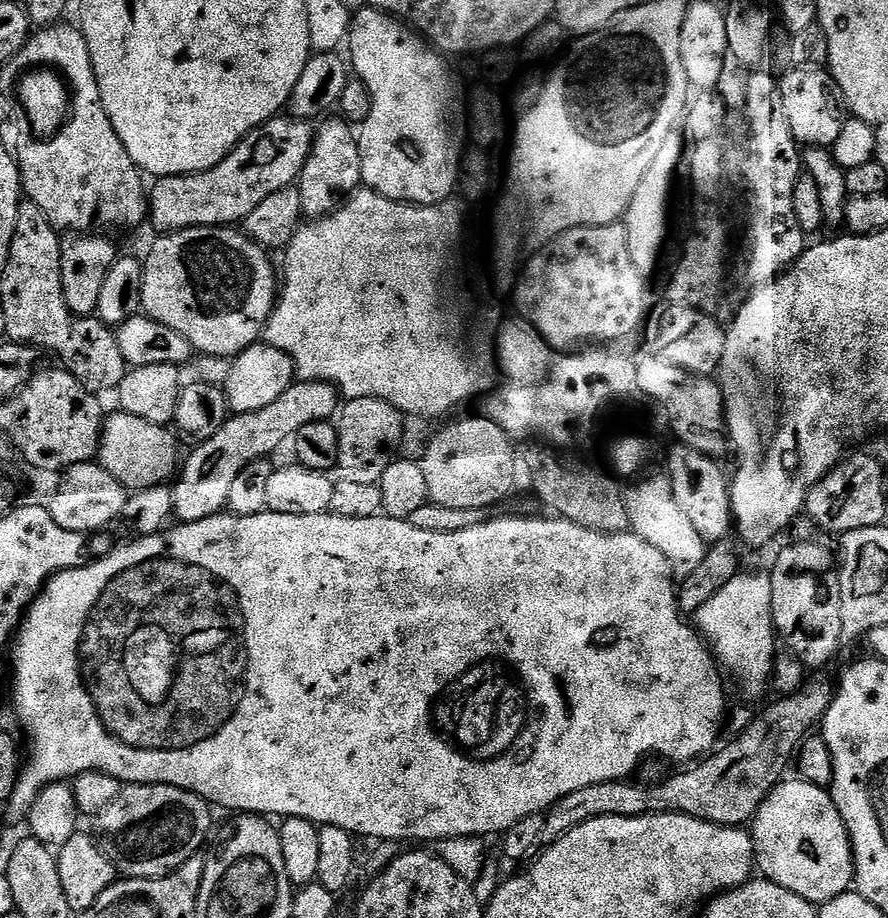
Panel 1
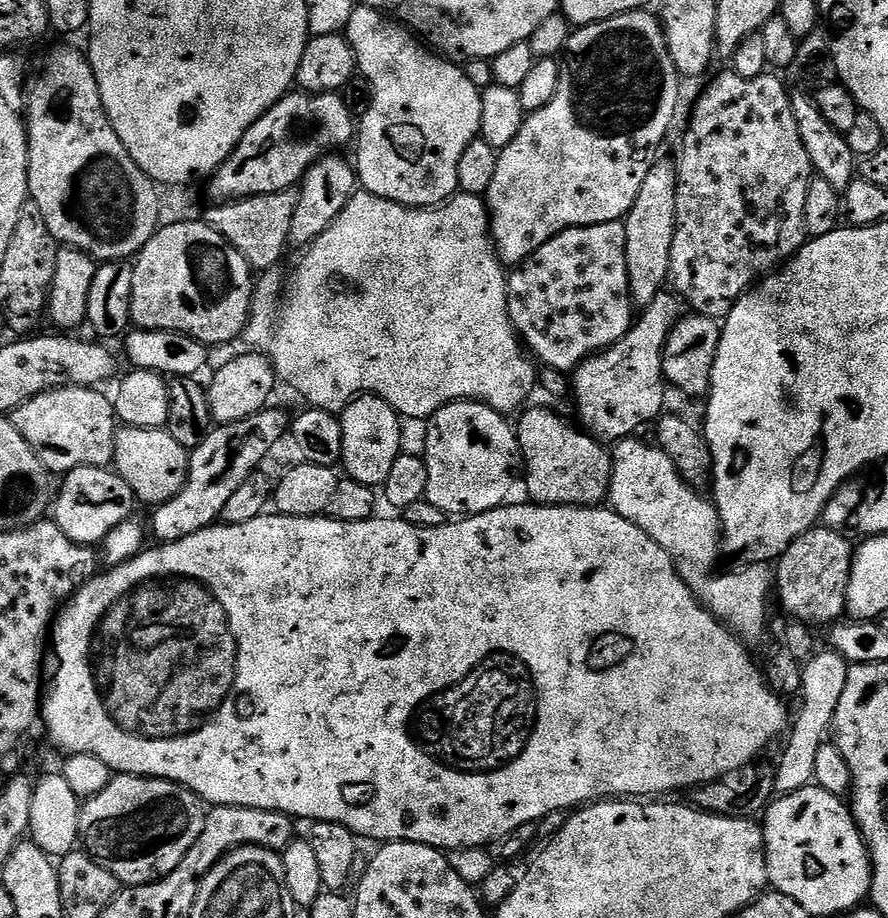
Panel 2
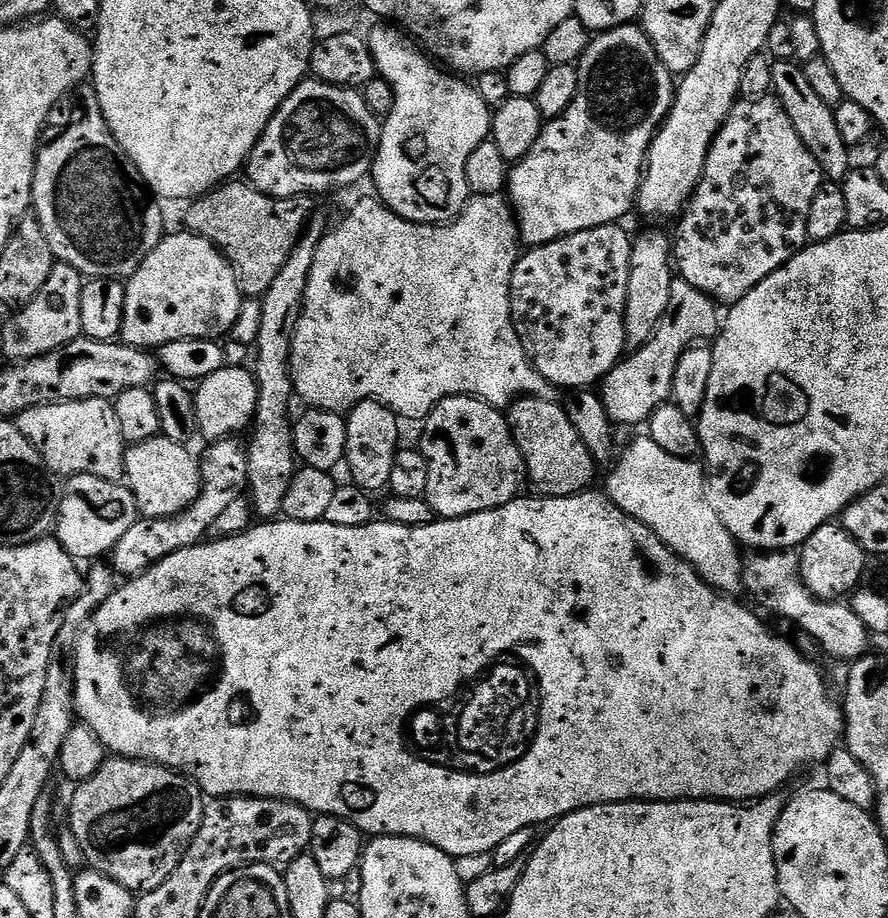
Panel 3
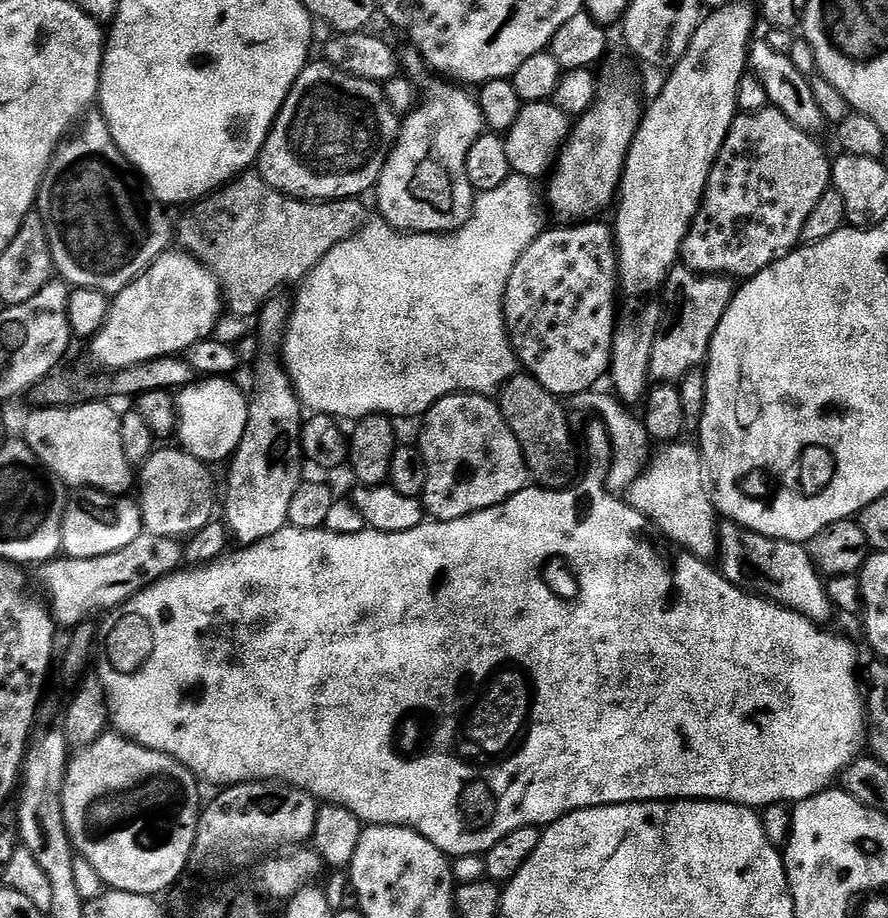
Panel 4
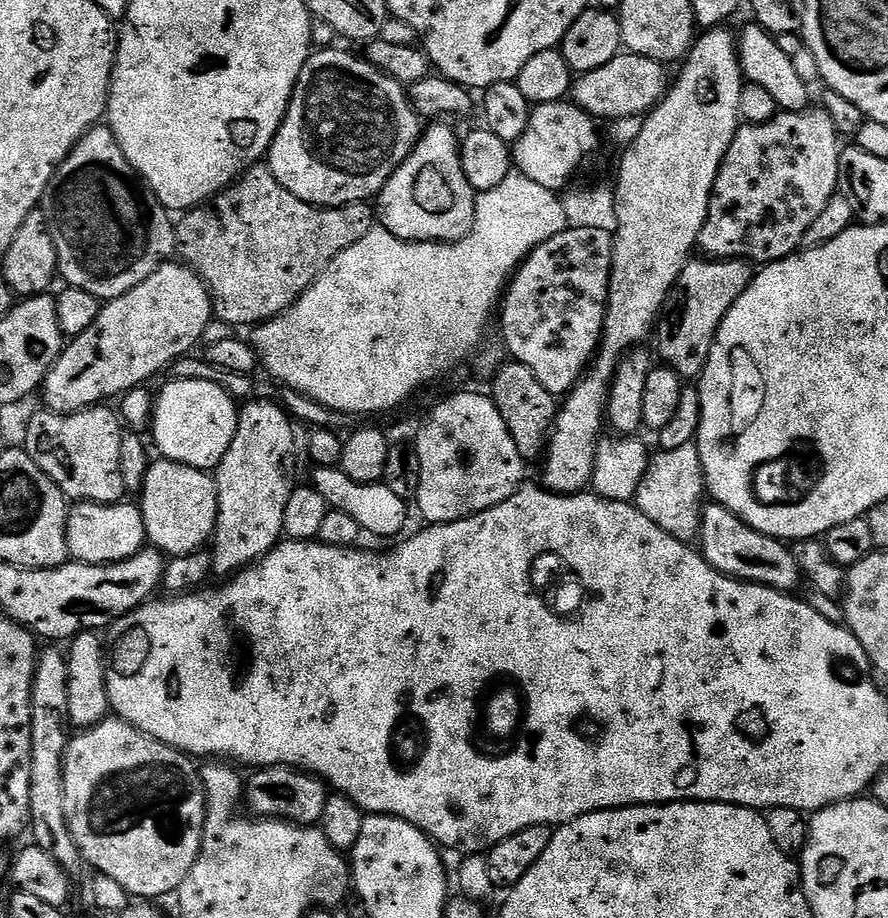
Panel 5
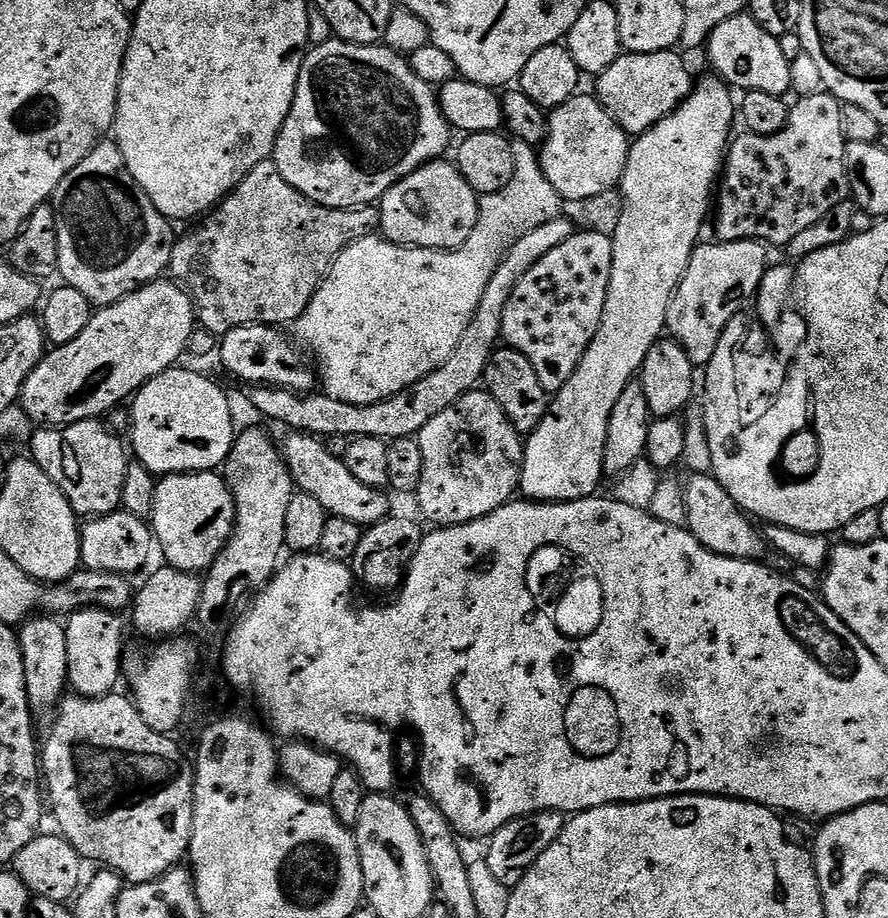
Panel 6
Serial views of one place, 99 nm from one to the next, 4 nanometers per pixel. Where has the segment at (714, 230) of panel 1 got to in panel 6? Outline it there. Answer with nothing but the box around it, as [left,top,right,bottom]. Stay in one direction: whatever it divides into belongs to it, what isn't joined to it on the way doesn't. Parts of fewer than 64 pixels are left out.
[714,90,849,246]

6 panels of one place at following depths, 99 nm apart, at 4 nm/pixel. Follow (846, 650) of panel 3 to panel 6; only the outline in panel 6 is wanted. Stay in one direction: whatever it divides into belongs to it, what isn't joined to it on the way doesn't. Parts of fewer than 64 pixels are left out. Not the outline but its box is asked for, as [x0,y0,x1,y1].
[682,474,766,561]

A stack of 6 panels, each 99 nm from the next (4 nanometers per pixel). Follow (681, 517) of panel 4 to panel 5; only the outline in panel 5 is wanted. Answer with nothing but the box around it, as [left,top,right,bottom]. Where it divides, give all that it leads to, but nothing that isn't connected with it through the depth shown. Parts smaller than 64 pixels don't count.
[634,443,706,542]

